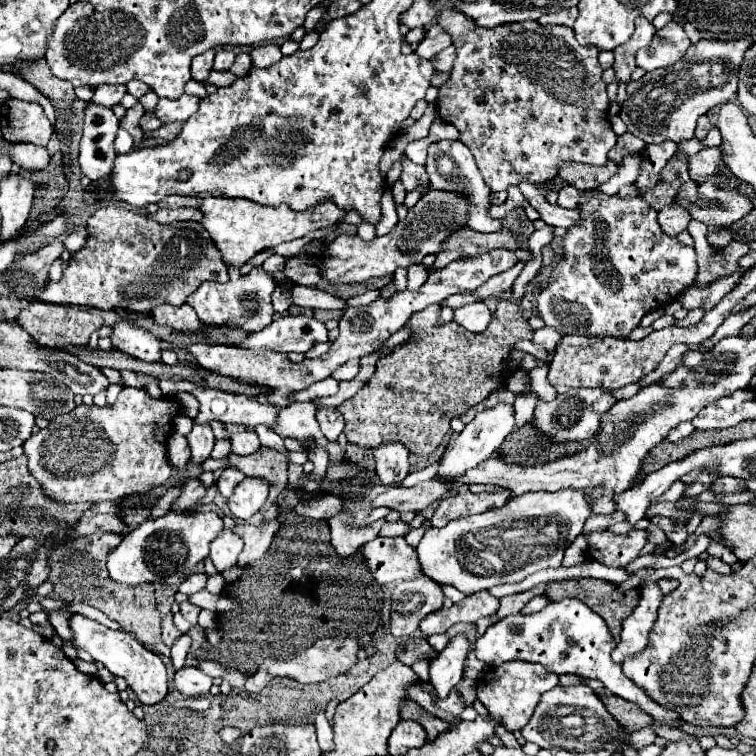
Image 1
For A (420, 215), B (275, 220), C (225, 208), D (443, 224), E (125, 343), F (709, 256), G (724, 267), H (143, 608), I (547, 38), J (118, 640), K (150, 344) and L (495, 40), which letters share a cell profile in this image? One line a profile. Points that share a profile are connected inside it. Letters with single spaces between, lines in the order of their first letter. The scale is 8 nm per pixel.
A D
B C
E K
F G
H
I L
J

